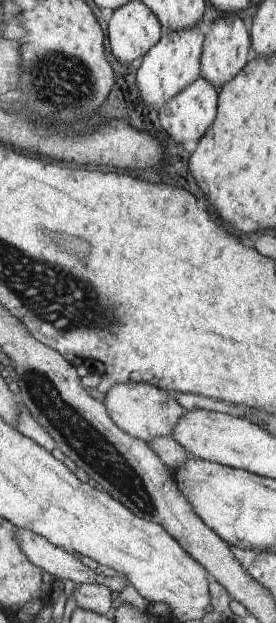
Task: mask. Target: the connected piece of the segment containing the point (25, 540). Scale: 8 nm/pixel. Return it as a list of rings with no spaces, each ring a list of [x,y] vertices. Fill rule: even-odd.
[[[28,529],[19,530],[19,545],[32,564],[39,565],[47,573],[52,573],[56,579],[71,580],[75,583],[103,584],[112,592],[120,592],[128,582],[121,576],[112,578],[101,577],[86,567],[73,553],[54,546],[43,536]]]

